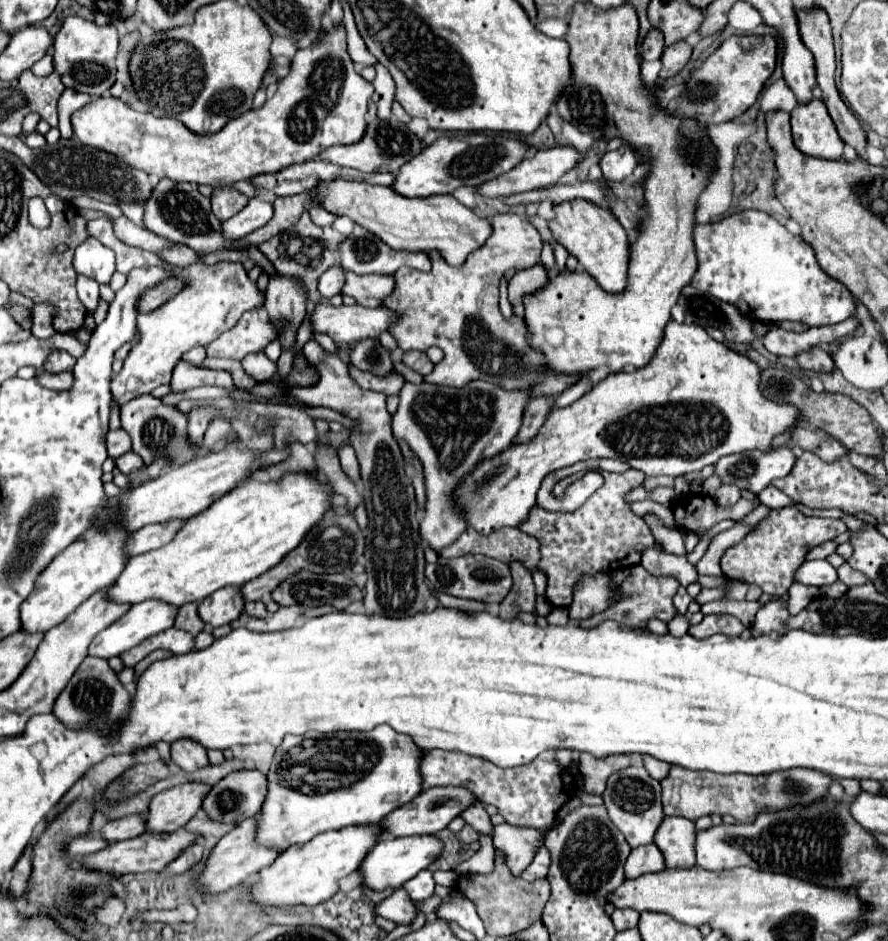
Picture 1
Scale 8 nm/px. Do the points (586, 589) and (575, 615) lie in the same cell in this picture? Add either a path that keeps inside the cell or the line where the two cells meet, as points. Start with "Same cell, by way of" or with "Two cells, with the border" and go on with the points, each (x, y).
Same cell, by way of (576, 609)

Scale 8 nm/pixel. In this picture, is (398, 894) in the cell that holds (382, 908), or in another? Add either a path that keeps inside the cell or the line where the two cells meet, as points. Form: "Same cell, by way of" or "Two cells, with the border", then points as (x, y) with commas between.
Same cell, by way of (392, 904)

